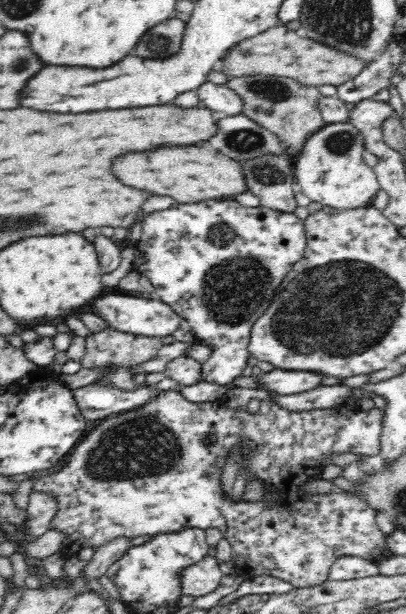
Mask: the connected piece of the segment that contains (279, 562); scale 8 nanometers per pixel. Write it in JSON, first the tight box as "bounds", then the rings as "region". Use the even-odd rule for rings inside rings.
{"bounds":[32,391,387,588],"region":[[[159,391],[152,400],[148,400],[146,404],[140,408],[127,410],[120,414],[111,415],[104,418],[89,434],[86,434],[66,456],[63,463],[54,469],[51,474],[40,477],[33,482],[32,491],[52,495],[56,501],[57,512],[52,522],[50,522],[50,529],[64,533],[64,538],[60,542],[59,549],[60,555],[66,560],[68,557],[74,557],[83,548],[98,548],[106,542],[110,542],[118,537],[138,538],[138,536],[149,536],[152,538],[157,534],[173,533],[184,529],[206,529],[206,528],[219,528],[223,537],[232,545],[231,556],[235,558],[236,568],[241,568],[244,572],[248,572],[252,577],[266,575],[286,581],[292,585],[292,588],[308,588],[311,586],[318,586],[324,584],[329,577],[330,567],[334,561],[341,556],[356,556],[369,561],[373,561],[379,566],[382,560],[387,559],[382,552],[386,550],[385,534],[380,531],[376,524],[377,512],[370,506],[366,505],[366,501],[358,499],[356,495],[348,493],[348,491],[335,489],[334,493],[326,495],[311,496],[308,489],[304,486],[306,479],[309,477],[318,478],[321,468],[320,460],[330,456],[330,454],[338,454],[338,452],[353,452],[357,455],[376,456],[379,454],[380,436],[382,428],[382,416],[384,416],[384,409],[373,408],[371,410],[364,410],[355,408],[354,404],[342,404],[332,409],[320,409],[309,411],[291,411],[283,409],[276,401],[262,401],[257,414],[250,414],[245,408],[242,411],[234,411],[227,407],[221,398],[212,402],[191,403],[186,400],[178,391]],[[243,440],[245,444],[243,458],[247,460],[248,474],[247,480],[257,476],[265,486],[265,490],[270,492],[278,492],[278,500],[274,506],[267,508],[262,500],[258,502],[248,503],[244,501],[234,503],[230,498],[226,499],[222,493],[222,485],[220,485],[222,468],[230,448],[238,442]]]}

